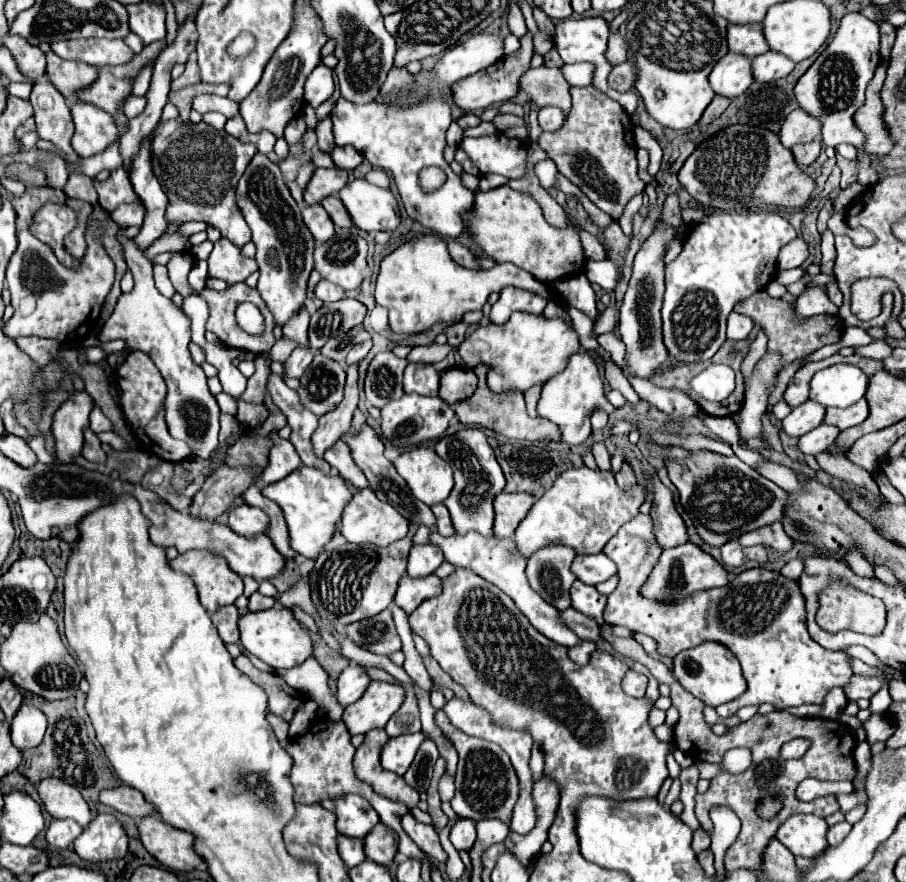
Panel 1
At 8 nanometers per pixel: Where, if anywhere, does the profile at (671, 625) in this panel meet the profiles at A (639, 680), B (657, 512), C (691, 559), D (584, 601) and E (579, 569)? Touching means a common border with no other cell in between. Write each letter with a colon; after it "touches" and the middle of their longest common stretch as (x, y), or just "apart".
A: apart
B: touches (654, 533)
C: touches (674, 600)
D: touches (604, 609)
E: touches (615, 565)

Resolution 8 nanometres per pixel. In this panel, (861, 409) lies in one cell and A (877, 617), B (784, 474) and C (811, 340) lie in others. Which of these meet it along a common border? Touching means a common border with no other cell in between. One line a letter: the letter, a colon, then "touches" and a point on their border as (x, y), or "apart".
A: apart
B: apart
C: apart

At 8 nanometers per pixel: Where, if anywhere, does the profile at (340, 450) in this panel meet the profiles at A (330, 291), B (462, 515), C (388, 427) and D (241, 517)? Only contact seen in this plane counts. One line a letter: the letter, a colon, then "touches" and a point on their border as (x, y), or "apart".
A: apart
B: apart
C: apart
D: apart

